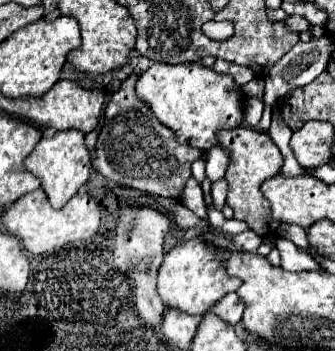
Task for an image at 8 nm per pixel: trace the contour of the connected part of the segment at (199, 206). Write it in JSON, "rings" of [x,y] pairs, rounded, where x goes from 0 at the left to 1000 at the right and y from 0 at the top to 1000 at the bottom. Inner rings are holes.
{"rings":[[[564,510],[540,561],[540,578],[570,595],[594,624],[618,624],[618,590],[612,590],[612,567],[606,567],[606,544],[600,527],[582,510]]]}

